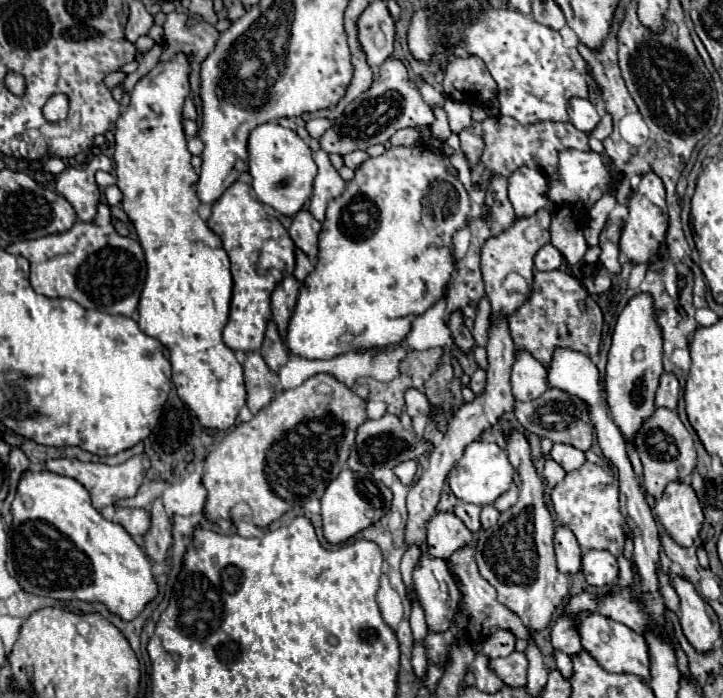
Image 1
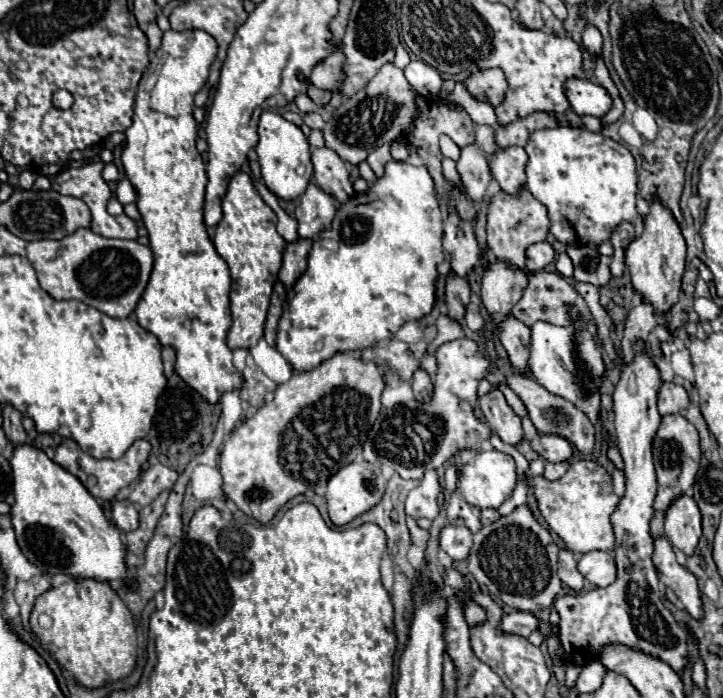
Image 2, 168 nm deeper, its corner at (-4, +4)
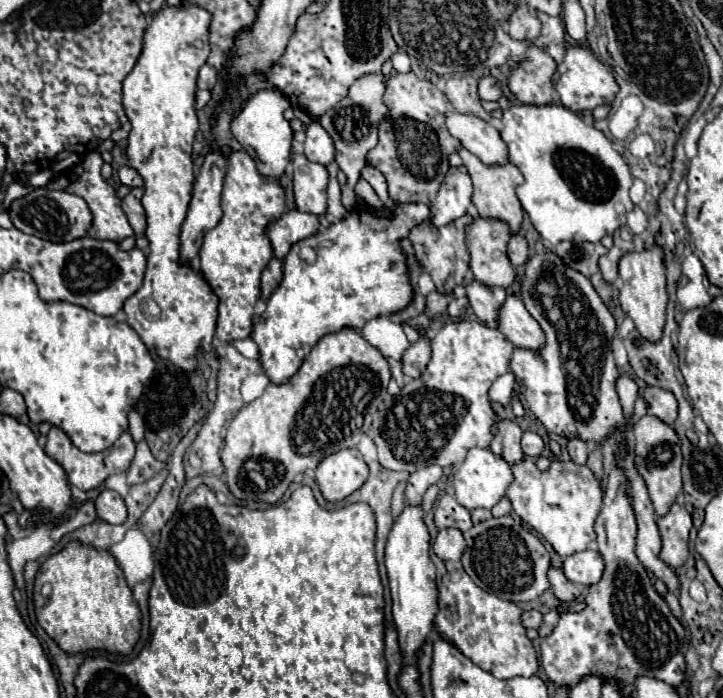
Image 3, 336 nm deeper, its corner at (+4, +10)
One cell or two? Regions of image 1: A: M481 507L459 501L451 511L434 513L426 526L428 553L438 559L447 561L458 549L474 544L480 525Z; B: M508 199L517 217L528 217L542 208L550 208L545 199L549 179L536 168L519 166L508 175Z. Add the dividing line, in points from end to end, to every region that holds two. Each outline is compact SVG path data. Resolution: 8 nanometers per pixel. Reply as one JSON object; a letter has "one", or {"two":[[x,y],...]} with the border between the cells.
{"A":{"two":[[451,510],[462,523],[475,536]]},"B":"one"}

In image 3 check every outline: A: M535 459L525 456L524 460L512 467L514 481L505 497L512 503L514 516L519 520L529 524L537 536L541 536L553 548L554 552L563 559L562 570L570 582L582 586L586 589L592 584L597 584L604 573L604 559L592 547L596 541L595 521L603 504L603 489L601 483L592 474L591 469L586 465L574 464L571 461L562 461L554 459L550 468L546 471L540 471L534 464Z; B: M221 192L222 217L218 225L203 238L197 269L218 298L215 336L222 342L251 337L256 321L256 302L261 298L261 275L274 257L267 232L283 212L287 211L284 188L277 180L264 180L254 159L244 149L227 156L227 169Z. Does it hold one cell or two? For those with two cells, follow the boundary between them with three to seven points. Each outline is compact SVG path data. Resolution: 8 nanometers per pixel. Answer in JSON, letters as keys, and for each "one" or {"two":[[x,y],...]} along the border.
{"A":{"two":[[592,547],[575,551],[562,558]]},"B":"one"}

